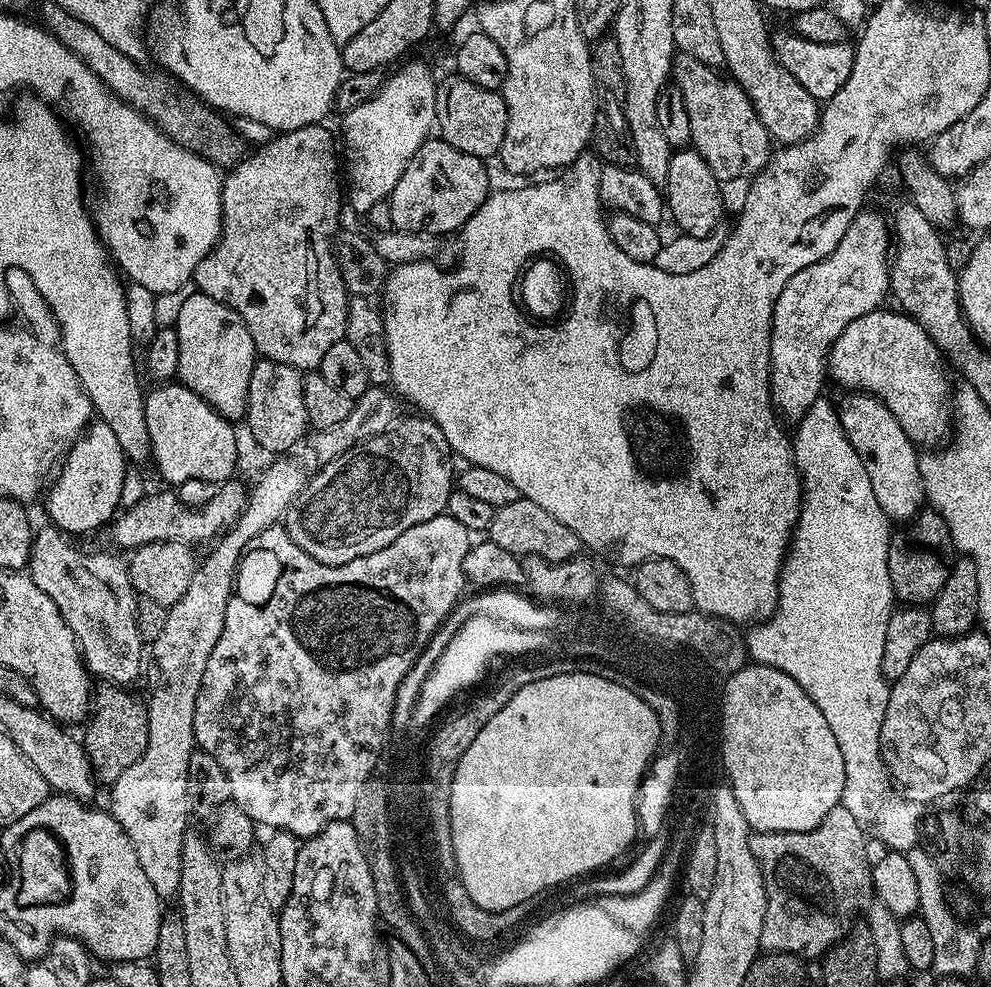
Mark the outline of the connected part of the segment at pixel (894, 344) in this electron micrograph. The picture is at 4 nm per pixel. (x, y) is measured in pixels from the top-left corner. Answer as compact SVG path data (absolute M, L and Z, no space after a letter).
M881 306L870 314L862 314L862 318L854 318L842 334L832 344L826 361L826 372L836 384L848 388L844 390L855 390L870 396L877 396L884 401L884 405L898 418L898 426L906 430L906 434L913 444L923 446L932 450L938 446L938 438L942 432L950 432L954 424L954 400L944 397L944 392L950 386L938 386L942 384L940 371L946 366L938 366L938 358L942 355L939 348L922 330L922 326L911 316L903 311L887 312L887 307Z

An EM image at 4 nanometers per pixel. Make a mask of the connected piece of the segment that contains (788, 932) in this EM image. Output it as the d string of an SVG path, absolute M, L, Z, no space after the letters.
M842 806L830 810L830 814L826 814L826 818L814 830L809 832L752 832L750 835L750 850L754 854L754 858L760 863L762 870L762 882L766 886L766 918L762 921L762 938L760 939L760 947L765 953L767 952L788 952L794 953L803 959L823 957L832 946L843 941L846 935L853 927L854 918L858 917L873 903L874 893L872 890L872 864L870 856L868 860L868 844L866 833L862 825L858 822L858 818L854 818L854 814L850 814L850 810L846 810Z

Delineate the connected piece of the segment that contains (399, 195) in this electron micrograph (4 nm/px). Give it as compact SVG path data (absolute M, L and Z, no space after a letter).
M429 138L416 153L414 158L402 170L402 178L394 186L387 208L418 208L424 212L442 212L442 222L452 224L452 234L459 233L464 223L478 210L478 206L490 195L488 188L488 167L485 161L474 154L462 154L454 150L444 140Z

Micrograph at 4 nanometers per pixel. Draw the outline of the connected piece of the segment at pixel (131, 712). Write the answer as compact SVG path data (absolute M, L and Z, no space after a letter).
M101 683L94 692L95 711L91 713L87 721L88 729L82 735L84 752L92 763L97 781L104 783L105 780L108 786L130 766L134 766L138 758L142 758L148 741L147 707L141 701L139 704L128 692L119 684Z

